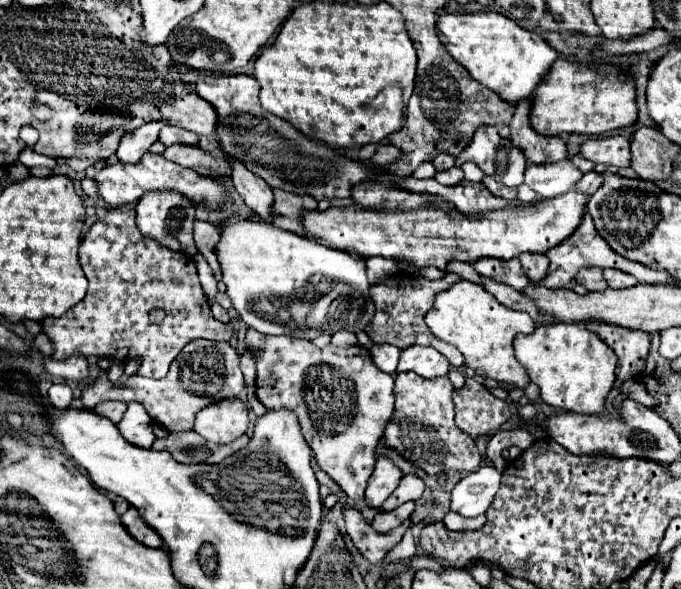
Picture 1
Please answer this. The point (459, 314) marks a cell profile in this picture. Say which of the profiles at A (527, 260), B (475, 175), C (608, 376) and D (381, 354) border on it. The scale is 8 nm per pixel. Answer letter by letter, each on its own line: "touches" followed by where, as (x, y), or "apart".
A: apart
B: apart
C: touches (515, 354)
D: apart

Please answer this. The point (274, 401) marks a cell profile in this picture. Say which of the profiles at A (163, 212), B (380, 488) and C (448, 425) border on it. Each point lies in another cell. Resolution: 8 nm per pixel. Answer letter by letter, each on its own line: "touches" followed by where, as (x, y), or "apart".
A: apart
B: touches (369, 478)
C: touches (393, 407)

